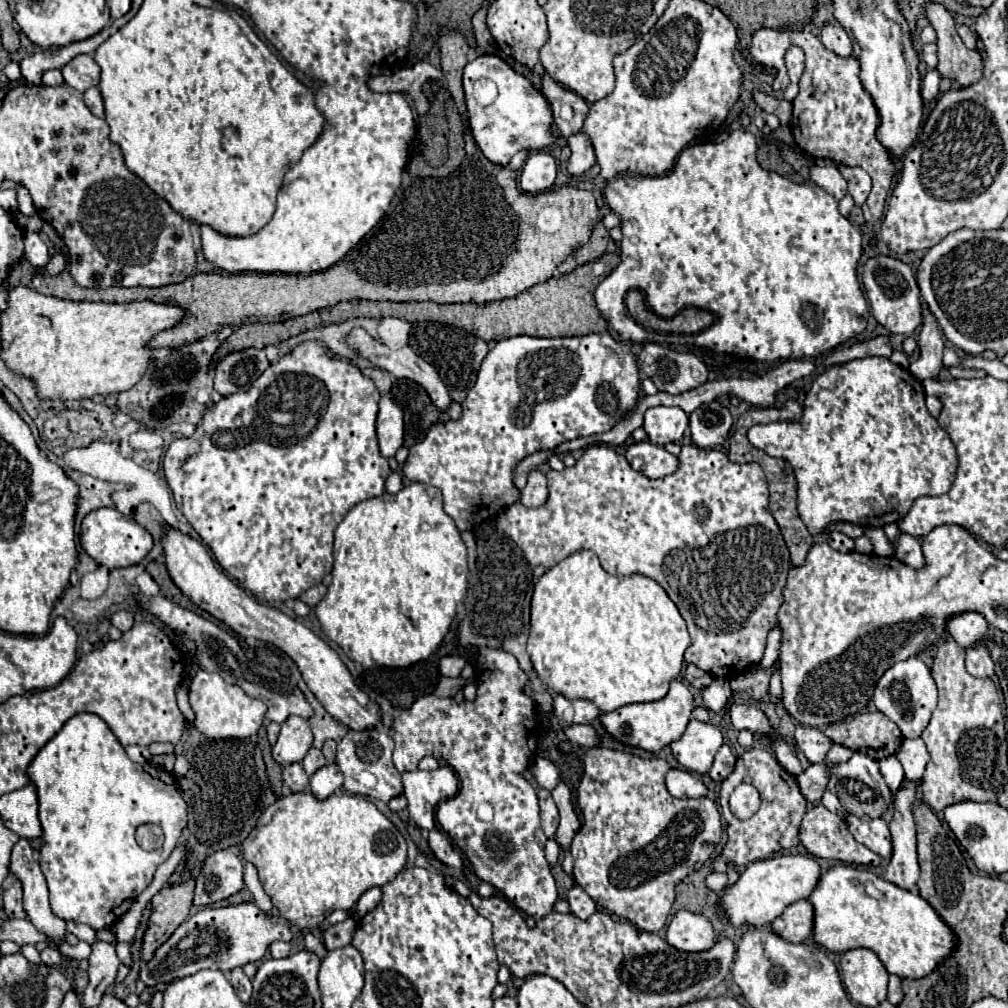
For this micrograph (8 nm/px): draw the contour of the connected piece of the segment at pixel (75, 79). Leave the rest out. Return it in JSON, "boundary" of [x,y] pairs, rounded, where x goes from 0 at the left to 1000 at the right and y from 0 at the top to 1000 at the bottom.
{"boundary":[[[87,54],[75,56],[71,62],[67,62],[62,67],[62,73],[63,73],[63,81],[75,87],[77,91],[83,91],[99,81],[99,65]]]}

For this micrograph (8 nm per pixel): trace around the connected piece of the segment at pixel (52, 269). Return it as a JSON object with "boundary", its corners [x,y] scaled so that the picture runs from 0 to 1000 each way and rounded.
{"boundary":[[[62,252],[52,254],[52,258],[46,262],[46,270],[48,272],[60,272],[63,266],[65,266],[65,258],[63,258]]]}

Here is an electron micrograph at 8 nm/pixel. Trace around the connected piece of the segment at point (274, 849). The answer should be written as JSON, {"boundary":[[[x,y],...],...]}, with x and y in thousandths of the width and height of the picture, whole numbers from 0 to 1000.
{"boundary":[[[302,786],[282,790],[262,804],[254,825],[240,837],[240,849],[256,861],[272,901],[296,921],[310,923],[327,905],[351,901],[363,883],[391,873],[403,859],[405,839],[367,794],[341,788],[317,796]]]}

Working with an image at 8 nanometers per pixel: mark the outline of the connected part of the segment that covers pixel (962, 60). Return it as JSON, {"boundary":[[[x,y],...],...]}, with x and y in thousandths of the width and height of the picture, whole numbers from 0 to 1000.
{"boundary":[[[921,2],[917,12],[931,34],[931,71],[937,77],[948,79],[952,85],[970,81],[974,77],[974,56],[956,46],[944,14],[931,2]]]}

